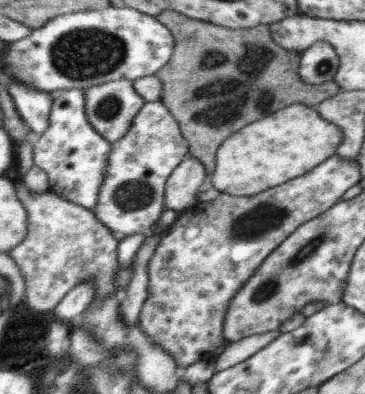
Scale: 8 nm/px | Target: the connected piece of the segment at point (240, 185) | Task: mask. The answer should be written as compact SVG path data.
M292 103L232 133L220 146L215 172L207 180L219 193L249 197L314 169L338 152L342 140L339 126L308 105Z

